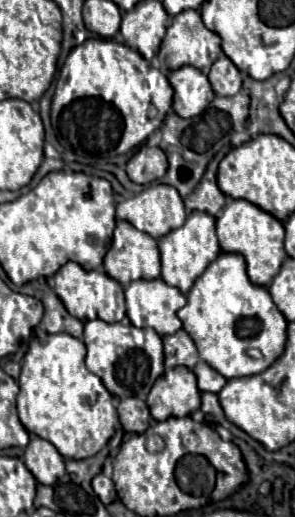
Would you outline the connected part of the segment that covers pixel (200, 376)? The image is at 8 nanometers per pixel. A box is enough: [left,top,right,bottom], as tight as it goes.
[193,361,227,393]

